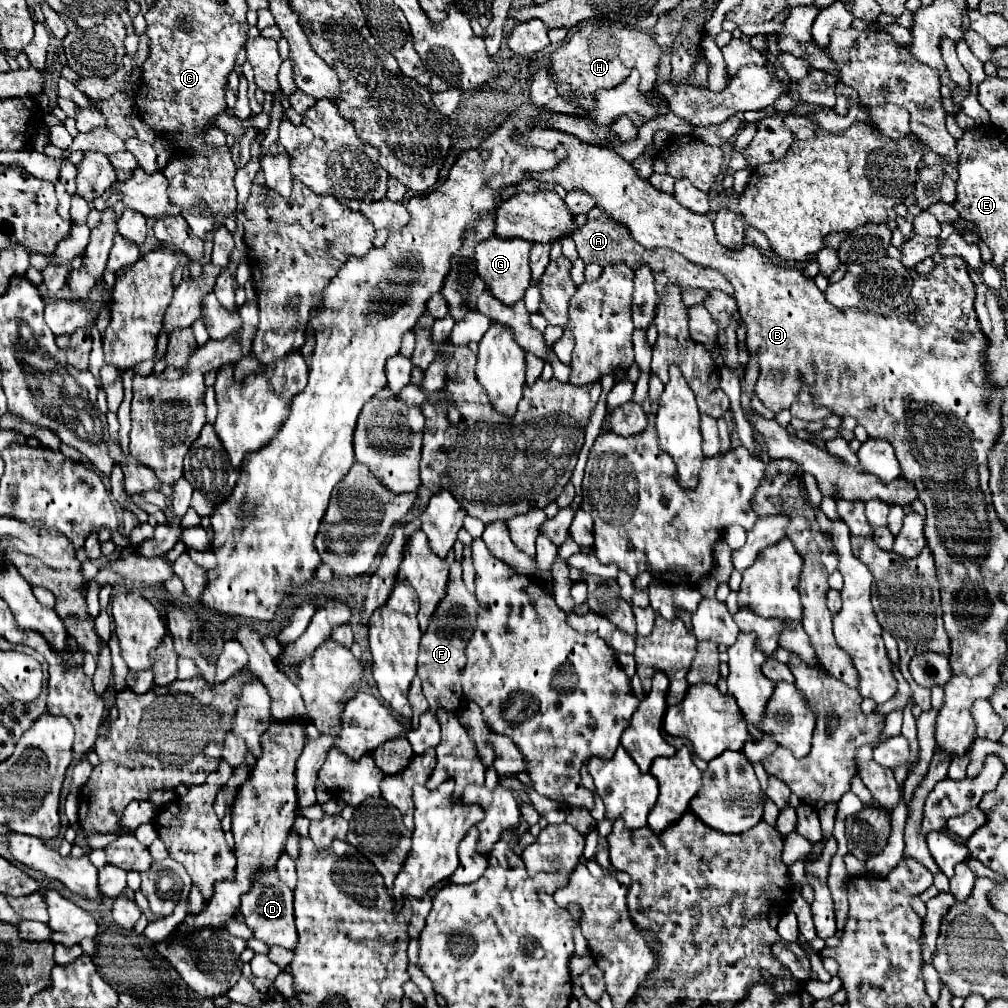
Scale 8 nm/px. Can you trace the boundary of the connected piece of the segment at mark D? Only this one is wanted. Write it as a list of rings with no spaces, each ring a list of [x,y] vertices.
[[[275,868],[255,876],[251,892],[243,894],[241,898],[241,914],[245,916],[245,924],[253,930],[253,936],[265,942],[267,946],[277,944],[289,950],[297,946],[297,930],[293,918],[293,892],[279,882]]]

